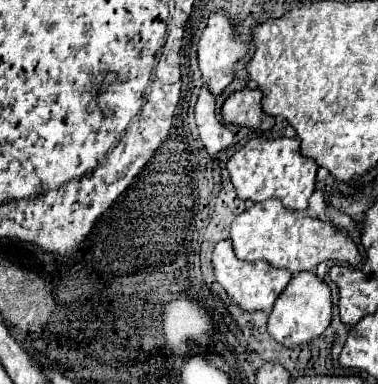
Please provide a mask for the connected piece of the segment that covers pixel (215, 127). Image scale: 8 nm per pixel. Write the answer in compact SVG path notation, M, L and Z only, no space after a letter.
M205 87L201 89L199 99L195 103L195 121L199 127L201 141L211 159L215 159L219 151L227 149L233 143L233 133L221 123L219 115L215 113L215 97Z

